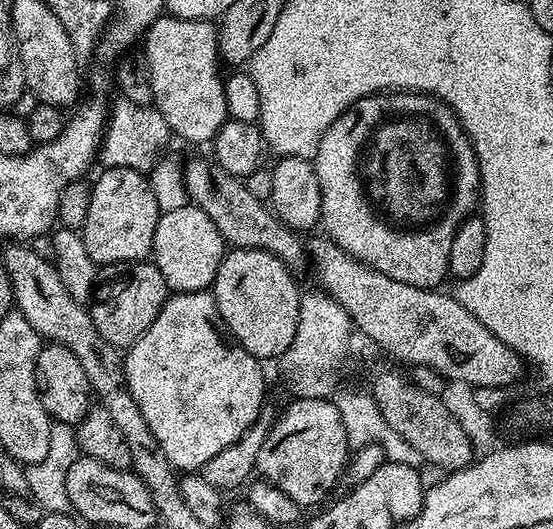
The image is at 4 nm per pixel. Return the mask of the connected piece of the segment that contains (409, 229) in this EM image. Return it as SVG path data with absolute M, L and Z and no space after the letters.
M391 91L368 95L359 101L355 101L345 110L338 119L327 129L323 141L319 145L315 156L315 166L319 177L319 189L321 190L321 223L323 231L328 238L335 240L349 255L373 267L379 273L391 277L395 281L403 281L407 285L437 289L441 282L449 275L449 254L451 253L451 241L464 219L474 214L479 203L481 189L481 174L477 164L477 154L473 152L473 146L469 144L469 136L466 135L457 120L453 110L446 103L429 93L420 91Z

